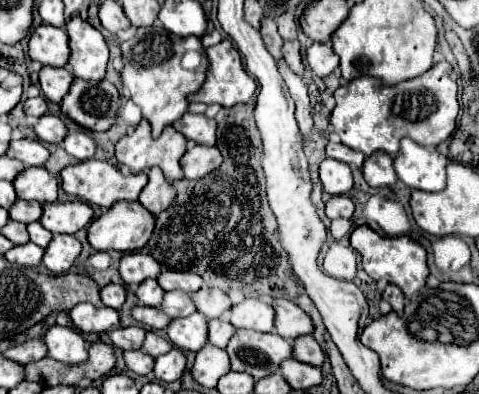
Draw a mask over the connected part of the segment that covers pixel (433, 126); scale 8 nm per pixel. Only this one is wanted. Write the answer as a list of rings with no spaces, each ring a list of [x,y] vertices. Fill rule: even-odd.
[[[438,62],[426,74],[394,86],[386,86],[372,76],[356,78],[348,86],[340,86],[334,92],[334,98],[336,108],[330,122],[336,134],[340,136],[342,144],[352,150],[360,150],[366,156],[378,150],[394,156],[400,150],[400,140],[404,136],[422,146],[434,148],[448,140],[456,130],[456,80],[448,62]]]

